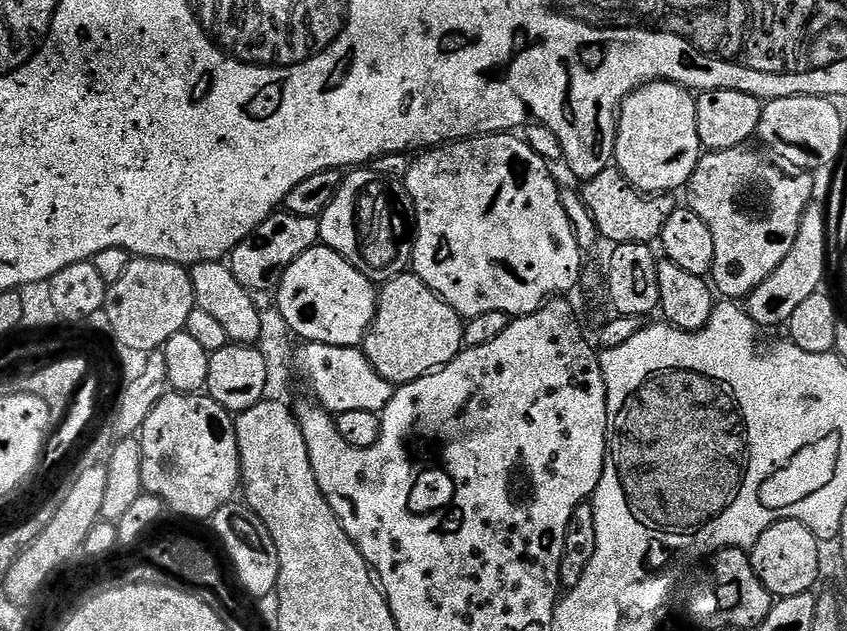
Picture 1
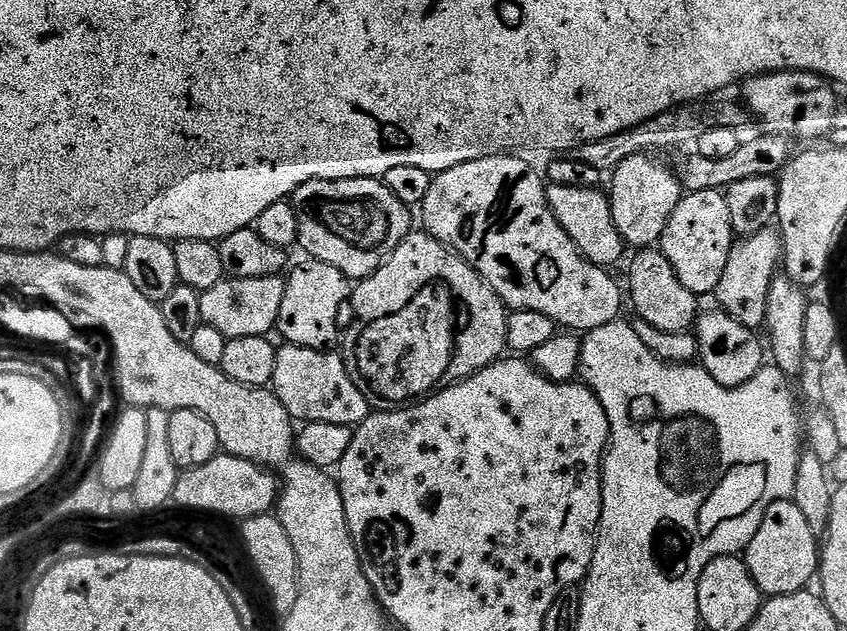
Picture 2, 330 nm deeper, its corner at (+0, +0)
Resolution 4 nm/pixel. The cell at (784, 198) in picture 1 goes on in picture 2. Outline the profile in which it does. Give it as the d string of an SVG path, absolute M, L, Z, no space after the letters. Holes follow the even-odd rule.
M776 230L755 232L739 237L730 250L726 270L722 270L722 280L718 282L714 299L722 311L744 327L760 330L765 327L766 298L770 298L770 286L778 275L782 264L780 233Z

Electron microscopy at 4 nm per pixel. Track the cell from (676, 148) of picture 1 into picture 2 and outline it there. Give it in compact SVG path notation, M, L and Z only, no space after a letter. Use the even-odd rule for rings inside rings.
M639 154L626 158L611 173L612 217L621 240L633 249L643 250L659 245L660 235L666 230L666 222L670 222L670 214L678 206L682 195L682 187L671 167L663 168L648 154Z

